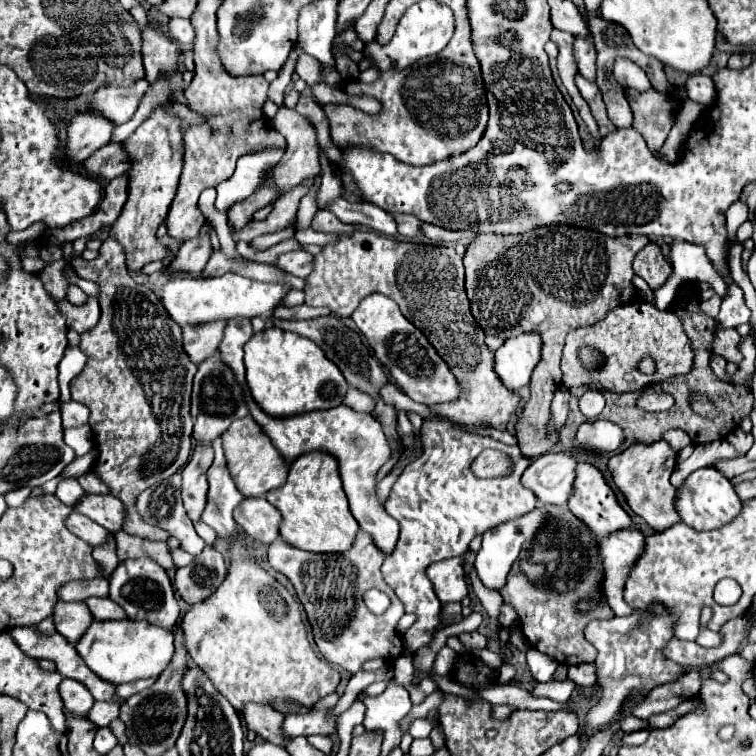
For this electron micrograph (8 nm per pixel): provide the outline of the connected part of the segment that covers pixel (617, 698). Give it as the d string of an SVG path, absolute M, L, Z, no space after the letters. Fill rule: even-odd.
M649 607L647 611L635 611L631 617L613 617L609 621L591 621L585 627L585 639L599 651L595 659L597 667L597 685L603 689L601 701L587 711L585 725L581 733L597 731L611 723L611 719L619 713L623 699L631 689L651 691L657 685L675 681L681 675L681 665L665 659L661 649L673 637L671 623L673 619L661 607Z

